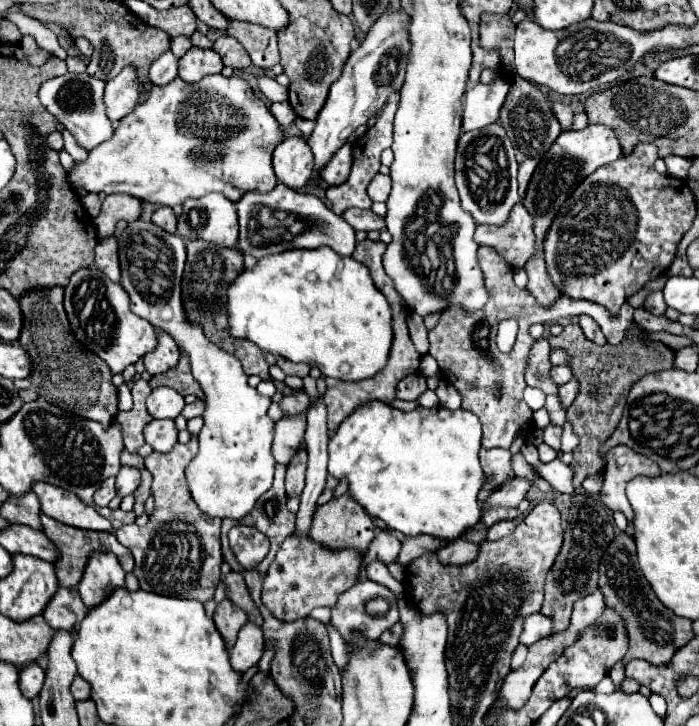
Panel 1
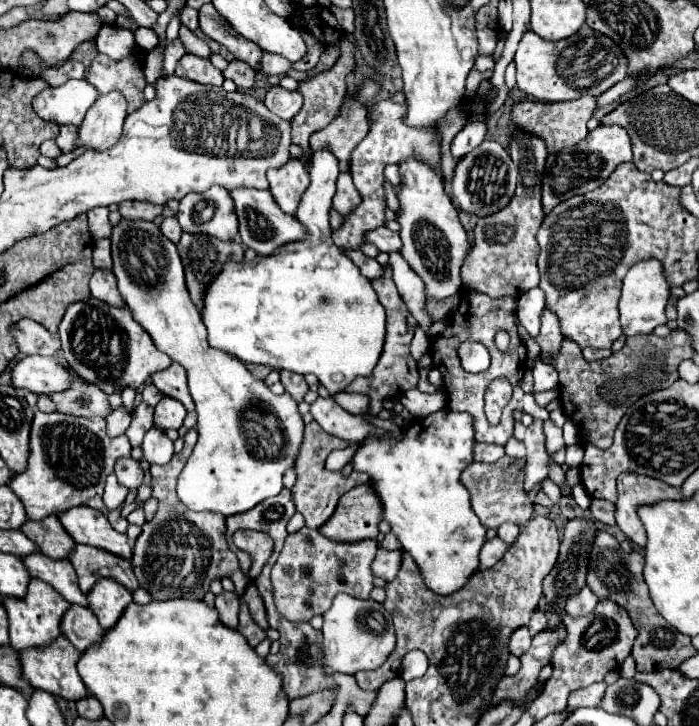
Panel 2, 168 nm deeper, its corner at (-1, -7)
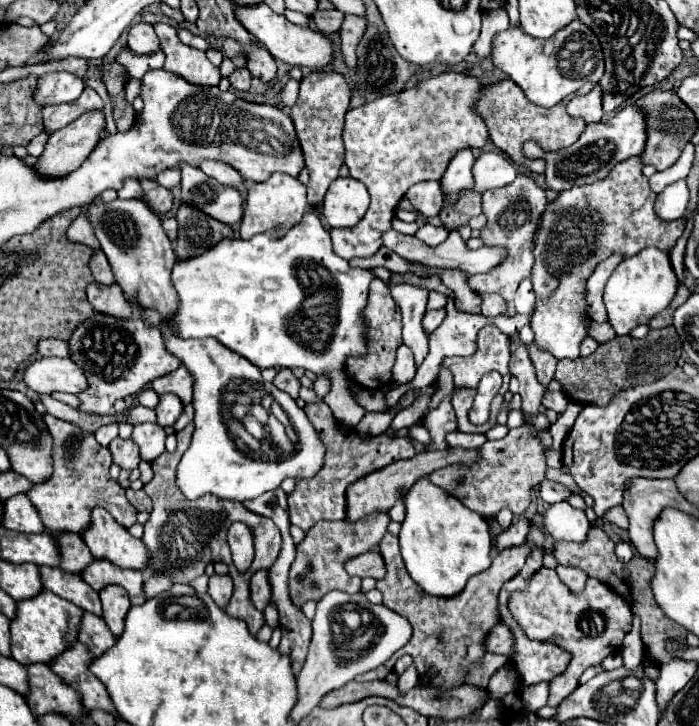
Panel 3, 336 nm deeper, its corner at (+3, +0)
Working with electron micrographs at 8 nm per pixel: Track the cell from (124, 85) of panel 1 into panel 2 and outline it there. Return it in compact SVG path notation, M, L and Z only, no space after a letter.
M107 93L99 95L97 101L89 107L83 123L79 125L77 133L77 147L105 151L117 143L123 131L123 121L127 117L127 103L121 93Z

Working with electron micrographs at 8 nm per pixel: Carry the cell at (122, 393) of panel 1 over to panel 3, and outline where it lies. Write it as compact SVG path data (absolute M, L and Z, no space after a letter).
M105 424L105 426L101 426L97 432L95 432L95 438L97 438L97 442L99 444L103 444L103 446L107 446L115 436L117 436L117 432L119 432L119 424Z

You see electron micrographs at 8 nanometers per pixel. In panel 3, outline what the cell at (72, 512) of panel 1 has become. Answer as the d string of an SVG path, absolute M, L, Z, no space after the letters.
M93 508L89 526L81 532L81 538L95 558L105 558L121 568L141 570L147 566L149 554L145 544L117 524L107 510Z

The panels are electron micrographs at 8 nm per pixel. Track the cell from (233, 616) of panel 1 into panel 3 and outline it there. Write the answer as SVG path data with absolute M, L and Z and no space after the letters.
M213 574L209 578L209 590L207 594L213 598L213 602L219 606L219 608L225 608L231 600L231 594L233 594L233 582L229 576L217 576Z

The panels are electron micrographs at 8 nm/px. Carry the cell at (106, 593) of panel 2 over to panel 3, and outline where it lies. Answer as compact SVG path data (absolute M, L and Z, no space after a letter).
M109 586L99 592L101 604L103 604L103 620L109 626L109 630L119 636L125 626L125 614L131 608L129 596L125 588L121 586Z

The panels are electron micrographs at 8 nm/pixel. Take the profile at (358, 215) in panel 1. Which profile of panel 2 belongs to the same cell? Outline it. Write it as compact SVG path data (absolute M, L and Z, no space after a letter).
M379 227L377 231L369 231L367 235L367 241L373 243L379 251L385 251L385 253L393 253L393 251L401 251L401 237L399 233L387 229L387 227Z

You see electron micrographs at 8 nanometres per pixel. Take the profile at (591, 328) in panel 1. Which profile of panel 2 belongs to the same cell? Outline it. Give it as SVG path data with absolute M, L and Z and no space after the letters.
M587 347L585 351L583 351L583 357L587 359L587 361L599 361L599 359L607 359L607 357L611 357L611 349L591 349L591 347Z

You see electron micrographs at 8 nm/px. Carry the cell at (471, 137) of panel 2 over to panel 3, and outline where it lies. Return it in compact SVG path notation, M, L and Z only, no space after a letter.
M463 148L461 152L457 152L457 156L449 162L449 168L445 170L443 178L441 178L441 188L443 192L449 196L451 202L455 202L455 198L463 192L469 190L473 186L473 174L471 174L471 166L473 166L473 150L471 148Z

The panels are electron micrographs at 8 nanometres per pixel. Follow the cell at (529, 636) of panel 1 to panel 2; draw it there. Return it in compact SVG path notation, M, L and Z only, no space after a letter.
M519 627L517 631L513 631L513 635L509 637L509 651L511 651L511 655L521 657L529 647L531 647L531 635L529 635L527 627Z

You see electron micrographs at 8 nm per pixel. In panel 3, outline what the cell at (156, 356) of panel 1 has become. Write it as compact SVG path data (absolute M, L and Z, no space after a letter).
M181 366L177 370L173 370L169 376L161 376L157 380L153 380L151 388L157 394L167 394L167 392L177 394L183 404L189 404L191 396L193 396L193 378L189 376L187 368Z

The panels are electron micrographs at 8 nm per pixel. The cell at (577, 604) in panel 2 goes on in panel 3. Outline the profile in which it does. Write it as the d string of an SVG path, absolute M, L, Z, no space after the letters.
M557 566L555 568L561 582L573 592L573 594L581 594L585 590L585 580L587 580L587 574L579 568L571 568L571 566Z

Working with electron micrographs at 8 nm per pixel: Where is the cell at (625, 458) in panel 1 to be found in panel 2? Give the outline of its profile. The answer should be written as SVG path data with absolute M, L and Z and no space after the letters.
M625 473L617 479L617 491L617 525L625 533L625 537L633 541L637 547L647 545L645 527L637 515L637 509L643 505L655 505L665 499L683 499L677 487L669 487L659 479L649 479L633 473Z

